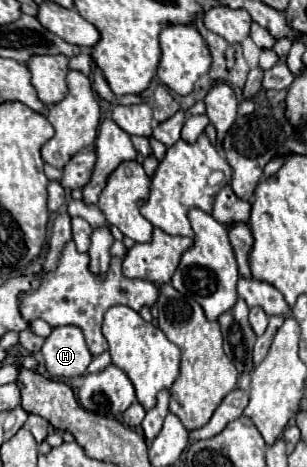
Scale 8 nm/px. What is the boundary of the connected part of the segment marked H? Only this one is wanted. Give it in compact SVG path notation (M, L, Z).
M71 325L53 329L51 335L45 339L41 353L45 359L45 369L53 377L67 377L67 379L85 375L93 359L81 329L75 329Z

